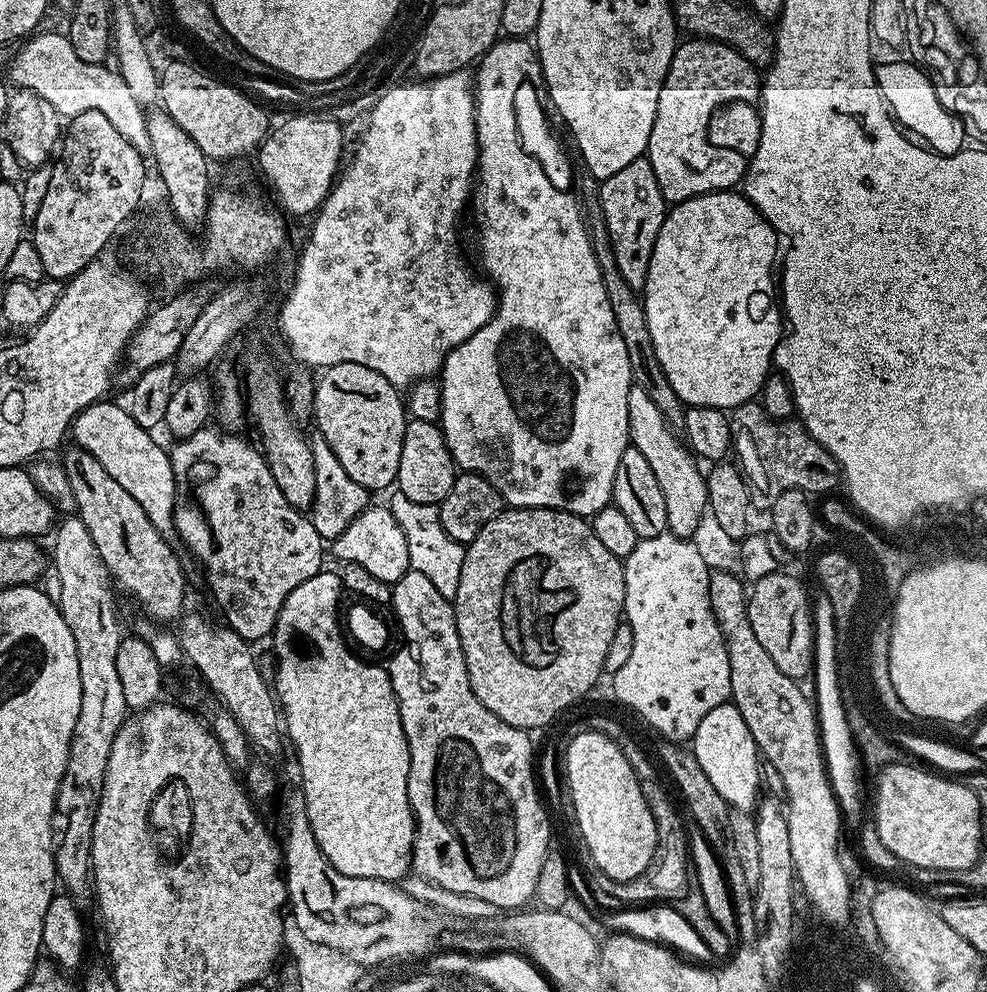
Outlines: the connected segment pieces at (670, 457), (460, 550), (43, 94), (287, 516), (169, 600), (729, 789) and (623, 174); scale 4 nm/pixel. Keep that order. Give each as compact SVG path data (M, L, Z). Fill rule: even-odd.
M633 384L626 398L626 414L631 447L637 448L646 457L646 463L650 465L654 478L658 478L662 498L666 498L668 531L675 536L692 538L699 516L708 504L708 482L702 468L700 472L701 465L697 457L692 455L687 443L668 425L666 418L662 418L662 410L654 406L654 401L646 395L642 386Z
M399 494L393 496L390 507L394 518L398 518L398 526L402 526L402 534L406 534L406 550L410 550L409 569L423 574L436 587L438 594L442 594L442 598L455 601L458 594L458 578L462 578L465 545L455 541L443 529L437 505L410 502L410 498Z
M43 32L33 35L27 41L29 44L20 53L16 52L11 57L11 83L17 89L33 91L40 98L46 99L61 118L71 118L86 110L98 110L106 114L110 122L114 122L122 138L126 138L142 154L151 153L145 105L140 104L138 98L134 98L134 94L130 94L119 71L112 69L111 72L104 64L82 62L82 58L74 54L74 46L67 35Z
M206 426L193 436L177 439L176 445L171 445L170 455L176 483L176 501L174 502L176 527L174 532L177 537L180 535L181 542L200 559L200 564L204 567L205 574L208 575L208 584L212 587L212 596L216 599L221 614L225 616L223 619L226 621L227 627L234 629L242 639L257 642L256 640L262 639L263 636L264 639L271 637L278 614L282 610L290 590L294 590L294 586L302 586L302 582L306 582L306 578L314 578L314 574L318 574L322 570L323 564L320 563L324 560L324 552L326 556L326 544L320 539L318 530L314 530L311 519L301 509L290 506L290 502L286 502L282 490L278 490L278 482L274 482L274 474L270 474L268 463L264 461L261 449L255 443L247 444L240 436L232 436L236 434L229 434L219 427L216 427L217 429L212 427Z
M75 446L68 447L63 449L65 452L62 465L67 481L70 482L71 492L74 493L75 515L79 516L82 522L86 522L86 530L90 530L90 538L94 538L94 546L98 546L98 554L109 577L117 585L120 583L140 603L140 608L144 611L142 613L147 619L155 622L172 619L175 621L185 611L184 570L175 550L168 545L169 539L154 526L154 522L150 522L150 518L146 518L146 510L138 506L138 501L120 483L114 482L110 474L106 474L106 469L98 463L94 454L86 454L86 450Z
M729 702L714 706L714 710L710 710L702 722L698 722L698 730L690 741L690 751L698 758L698 766L702 766L706 778L710 778L714 790L722 794L729 809L752 812L757 807L762 796L762 753L756 748L754 734L750 734L746 718L742 718L735 704Z
M646 158L630 162L630 166L625 166L623 170L618 170L618 174L602 181L598 188L598 199L618 272L632 288L643 289L646 274L650 270L650 254L654 254L654 242L658 238L658 230L662 230L666 211L666 201L658 186L654 166Z

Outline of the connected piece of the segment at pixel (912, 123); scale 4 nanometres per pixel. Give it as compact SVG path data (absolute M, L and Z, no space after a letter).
M912 62L879 63L875 69L876 84L897 121L909 133L914 132L912 134L924 141L933 151L943 156L959 154L966 144L964 124L947 108L941 96L939 98L937 87L930 81L929 75Z

